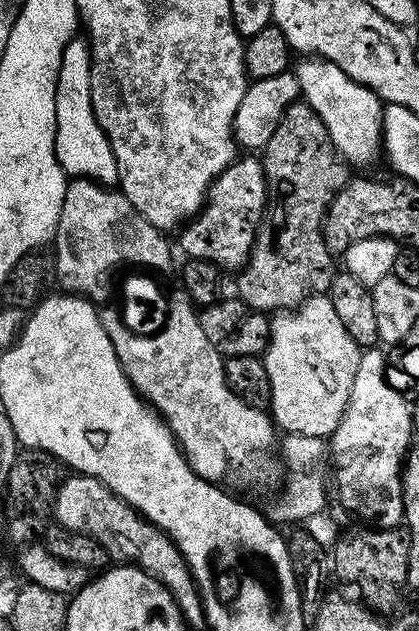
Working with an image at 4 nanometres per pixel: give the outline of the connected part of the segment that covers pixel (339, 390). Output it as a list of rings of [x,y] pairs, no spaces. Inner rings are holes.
[[[327,295],[310,296],[299,308],[273,315],[262,361],[271,394],[270,415],[277,429],[294,435],[331,437],[334,421],[344,415],[362,349],[346,334]]]

